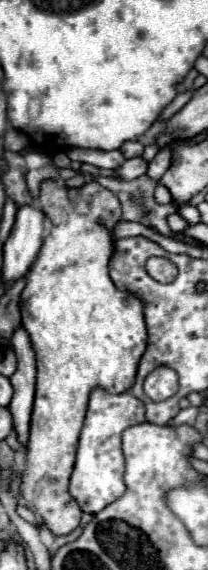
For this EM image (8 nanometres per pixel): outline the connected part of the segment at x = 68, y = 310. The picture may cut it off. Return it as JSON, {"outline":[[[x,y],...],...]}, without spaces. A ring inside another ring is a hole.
{"outline":[[[46,181],[40,209],[52,221],[52,231],[26,275],[20,303],[22,325],[30,333],[38,363],[20,495],[54,535],[68,535],[82,517],[82,509],[68,493],[68,481],[90,393],[104,389],[118,395],[134,385],[138,361],[146,351],[146,325],[138,297],[116,289],[108,275],[112,227],[122,219],[116,195],[96,181],[80,189]],[[88,207],[96,209],[96,215],[86,215]]]}

